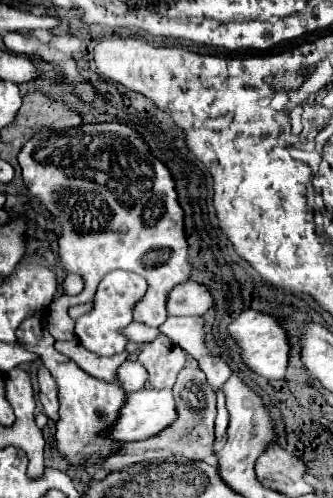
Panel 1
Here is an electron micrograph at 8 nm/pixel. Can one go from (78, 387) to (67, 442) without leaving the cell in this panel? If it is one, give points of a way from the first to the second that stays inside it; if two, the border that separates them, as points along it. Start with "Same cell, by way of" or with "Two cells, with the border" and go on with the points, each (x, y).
Same cell, by way of (77, 409), (81, 436)

